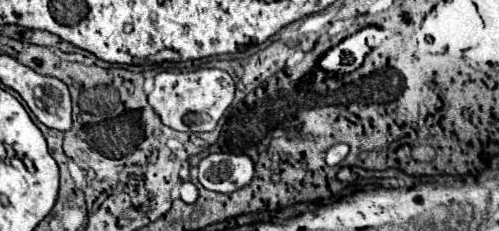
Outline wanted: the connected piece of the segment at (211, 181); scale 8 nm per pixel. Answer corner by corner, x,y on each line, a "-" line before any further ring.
215,152
199,162
199,182
213,192
231,194
245,188
255,176
255,164
247,154

